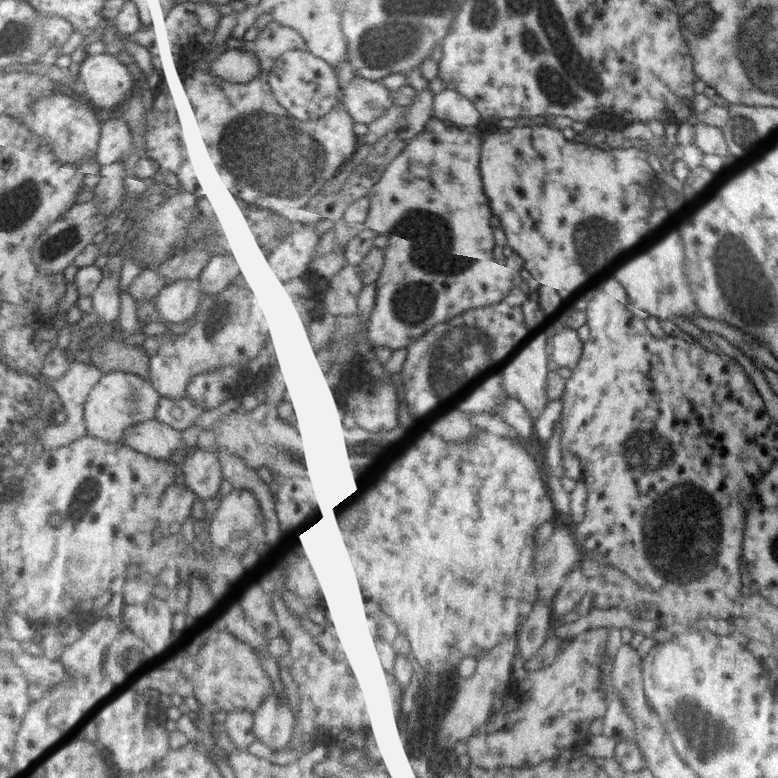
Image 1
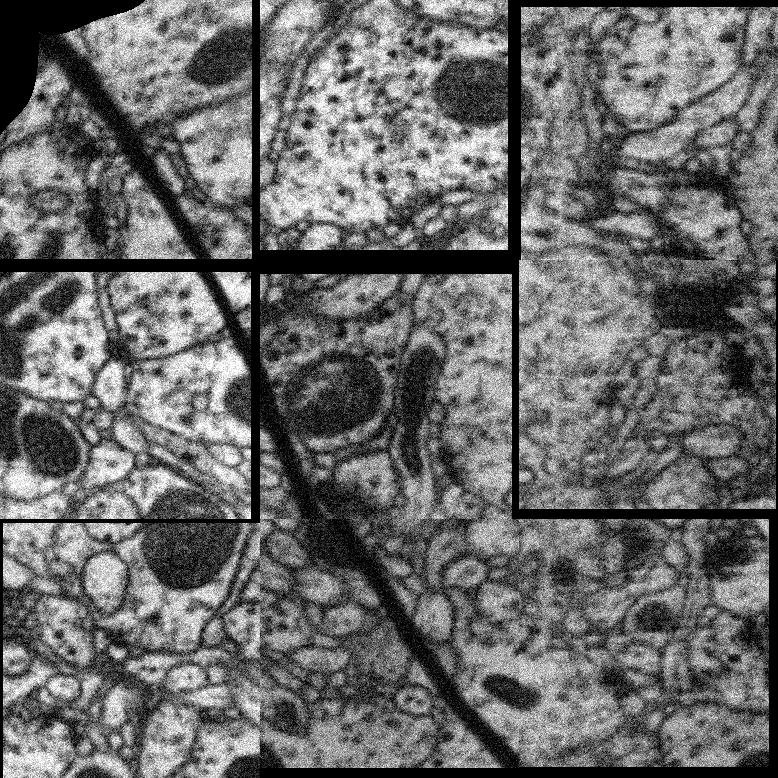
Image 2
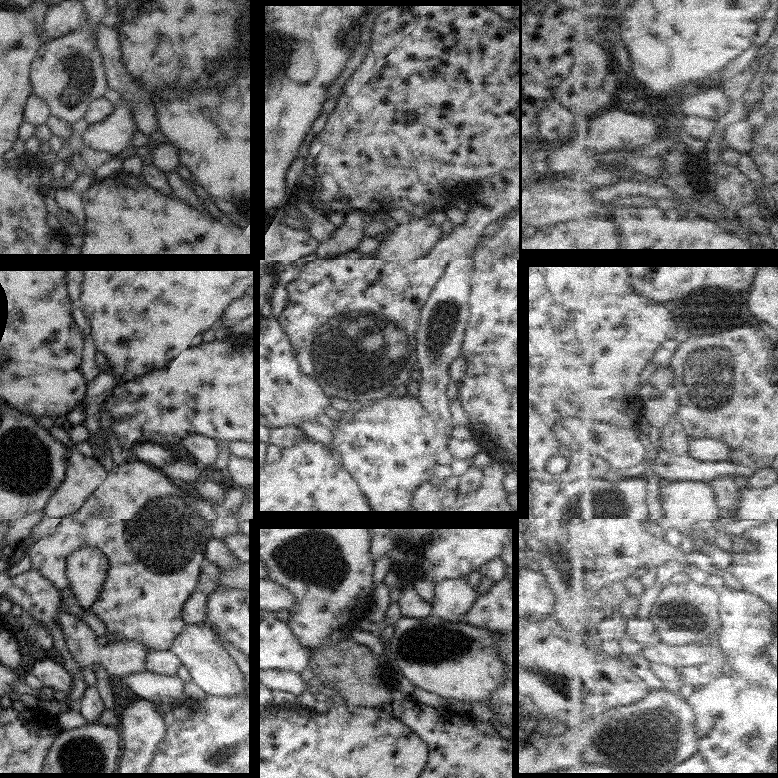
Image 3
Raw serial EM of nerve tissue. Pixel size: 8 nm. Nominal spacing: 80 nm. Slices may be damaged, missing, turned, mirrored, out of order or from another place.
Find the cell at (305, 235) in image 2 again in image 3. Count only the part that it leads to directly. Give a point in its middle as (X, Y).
(346, 238)

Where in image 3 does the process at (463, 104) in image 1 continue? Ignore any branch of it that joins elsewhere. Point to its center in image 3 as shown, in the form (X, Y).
(96, 392)

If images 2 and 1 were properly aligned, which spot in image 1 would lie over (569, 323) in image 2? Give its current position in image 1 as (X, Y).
(436, 572)

